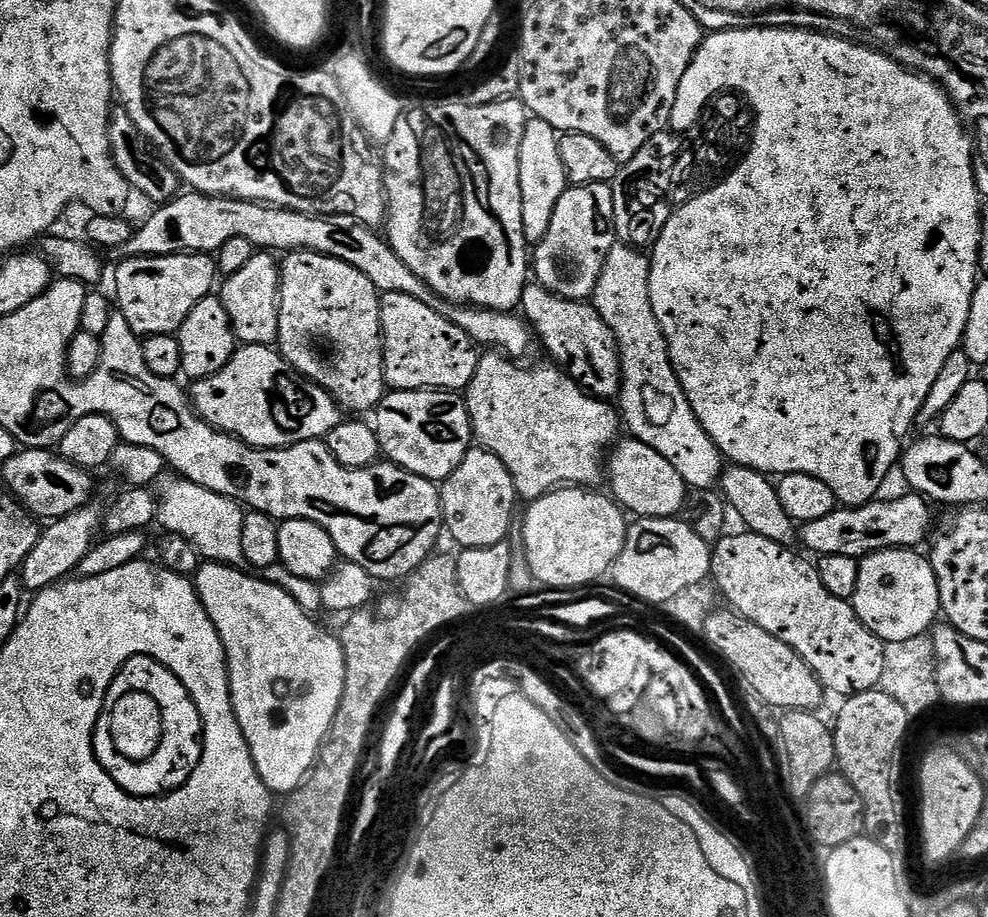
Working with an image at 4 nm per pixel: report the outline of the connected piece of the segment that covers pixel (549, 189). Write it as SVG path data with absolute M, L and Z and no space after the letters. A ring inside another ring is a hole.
M529 119L526 134L522 134L522 150L518 150L518 182L522 186L522 226L529 245L535 246L546 234L558 198L570 187L566 166L562 166L560 136L550 122Z

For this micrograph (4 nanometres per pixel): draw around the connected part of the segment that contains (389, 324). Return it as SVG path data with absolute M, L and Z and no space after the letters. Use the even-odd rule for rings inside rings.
M385 292L380 297L380 330L384 337L384 382L389 389L422 391L424 389L464 390L480 364L477 345L454 322L430 306L406 294Z

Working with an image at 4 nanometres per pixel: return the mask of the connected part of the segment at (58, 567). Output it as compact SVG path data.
M85 506L62 519L49 523L40 533L40 541L30 550L22 565L25 589L35 594L69 579L79 569L80 563L97 543L102 532L102 516L93 506Z

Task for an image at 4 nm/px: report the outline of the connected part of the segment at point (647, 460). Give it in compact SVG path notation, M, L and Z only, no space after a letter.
M624 438L615 445L606 464L606 480L612 483L611 495L625 513L636 518L676 518L686 508L690 489L685 484L682 474L658 454L658 450L650 450L646 442Z

